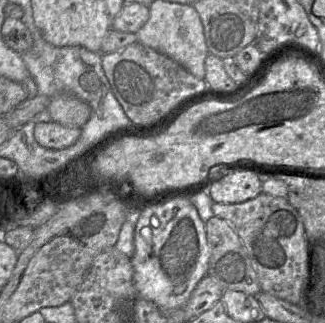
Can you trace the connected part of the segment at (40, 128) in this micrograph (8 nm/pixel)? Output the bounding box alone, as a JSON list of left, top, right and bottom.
[33,121,81,149]

